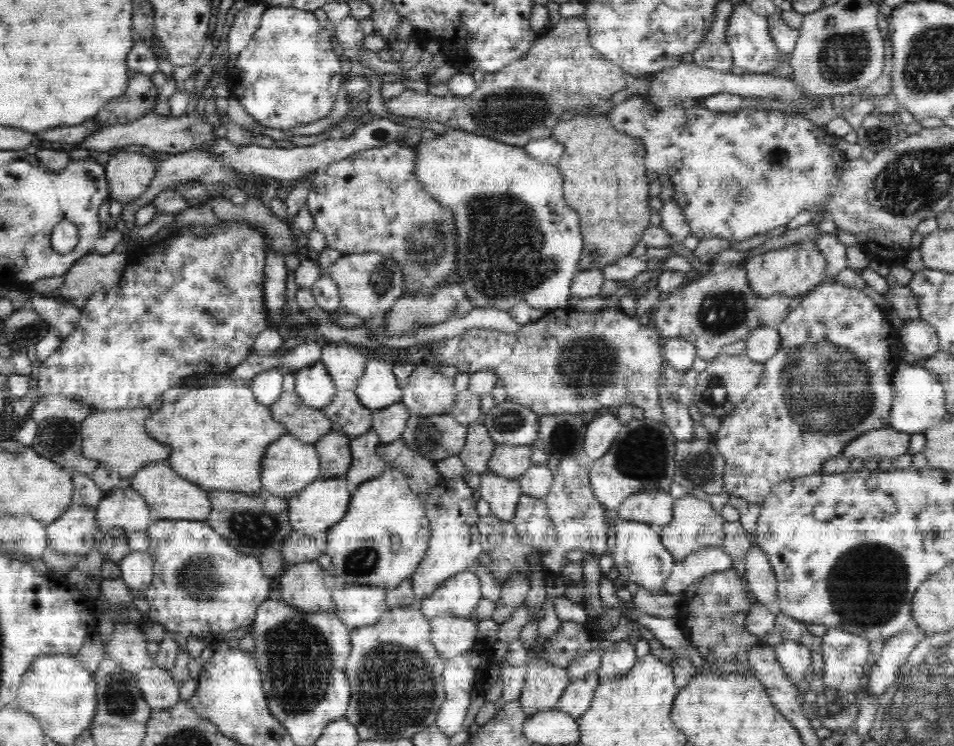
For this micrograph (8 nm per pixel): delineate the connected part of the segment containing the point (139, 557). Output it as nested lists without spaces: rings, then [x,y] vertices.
[[[130,551],[118,562],[118,568],[122,570],[122,580],[130,590],[144,594],[148,586],[151,586],[153,560],[147,551]]]

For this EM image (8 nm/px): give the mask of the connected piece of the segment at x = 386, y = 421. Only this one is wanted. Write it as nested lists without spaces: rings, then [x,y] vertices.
[[[403,402],[380,408],[372,414],[373,430],[383,445],[401,439],[404,435],[410,412]]]

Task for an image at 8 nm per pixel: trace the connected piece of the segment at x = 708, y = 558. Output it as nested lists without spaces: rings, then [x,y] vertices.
[[[705,547],[690,554],[684,561],[675,561],[663,592],[683,593],[696,580],[702,580],[714,571],[725,571],[733,566],[733,558],[722,547]]]

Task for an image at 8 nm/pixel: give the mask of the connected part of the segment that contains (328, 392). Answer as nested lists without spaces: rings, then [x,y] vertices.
[[[312,363],[293,375],[295,393],[304,405],[322,410],[333,402],[338,391],[324,363]]]

